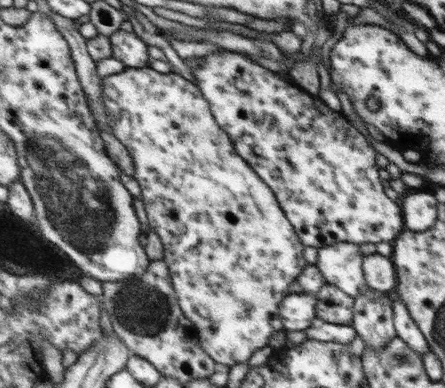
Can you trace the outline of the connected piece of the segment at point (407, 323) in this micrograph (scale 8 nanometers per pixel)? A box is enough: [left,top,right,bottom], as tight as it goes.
[393,300,429,357]

